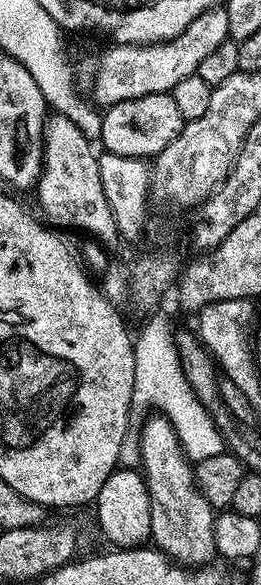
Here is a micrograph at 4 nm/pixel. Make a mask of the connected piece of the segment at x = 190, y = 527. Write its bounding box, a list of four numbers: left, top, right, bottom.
[138,415,216,565]

